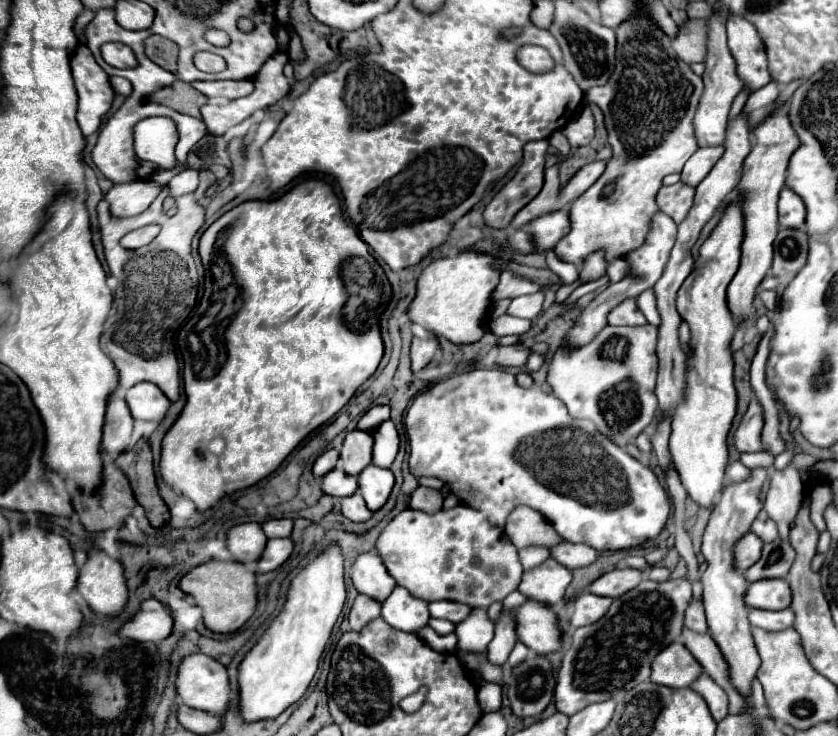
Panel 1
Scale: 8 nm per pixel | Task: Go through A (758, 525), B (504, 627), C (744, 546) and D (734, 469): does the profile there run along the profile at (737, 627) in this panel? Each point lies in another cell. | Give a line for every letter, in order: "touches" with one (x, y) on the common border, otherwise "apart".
A: touches (754, 519)
B: apart
C: touches (732, 553)
D: touches (743, 480)

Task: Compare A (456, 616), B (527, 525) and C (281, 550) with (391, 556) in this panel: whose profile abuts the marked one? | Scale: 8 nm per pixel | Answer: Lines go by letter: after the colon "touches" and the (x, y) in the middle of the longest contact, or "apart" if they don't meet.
A: touches (451, 601)
B: touches (510, 539)
C: apart

